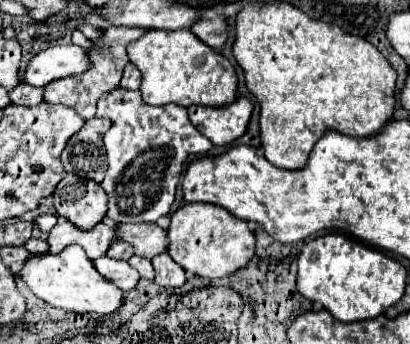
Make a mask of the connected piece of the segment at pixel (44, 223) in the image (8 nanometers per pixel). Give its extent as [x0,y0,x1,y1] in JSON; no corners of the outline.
[35,213,57,233]

